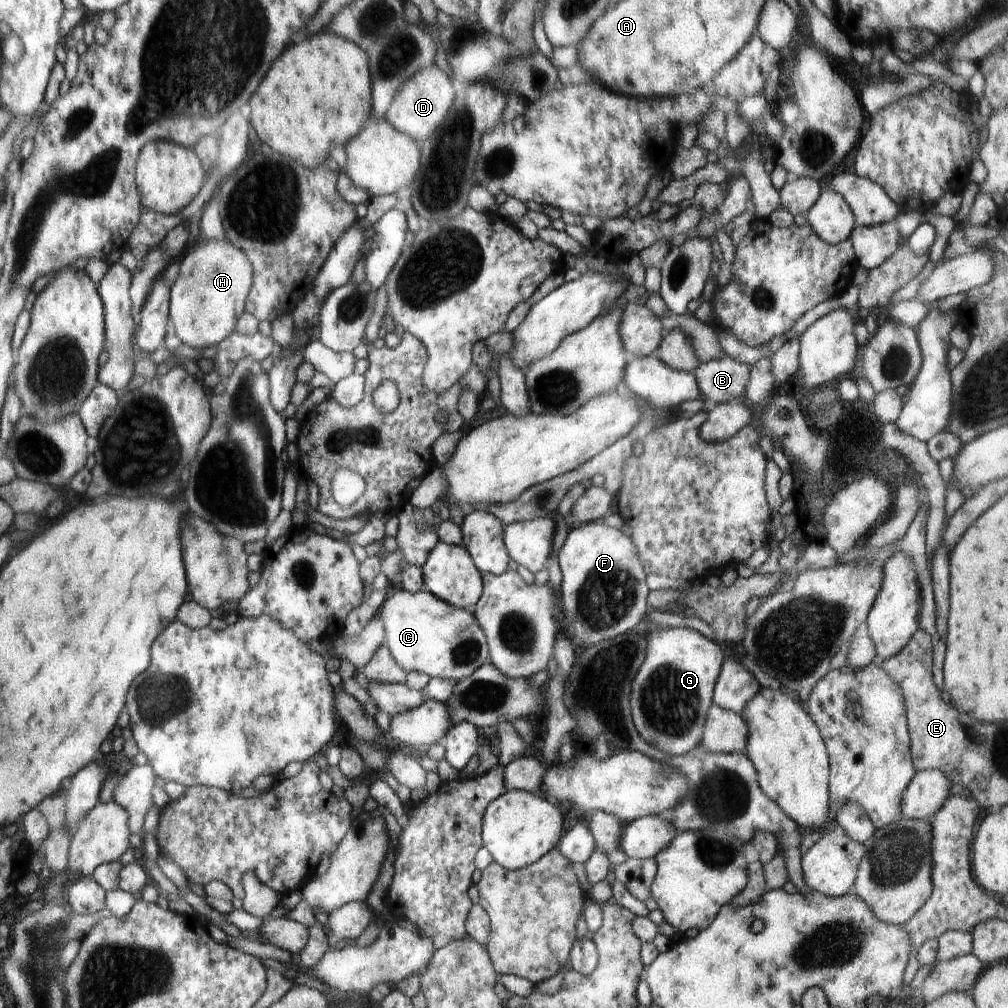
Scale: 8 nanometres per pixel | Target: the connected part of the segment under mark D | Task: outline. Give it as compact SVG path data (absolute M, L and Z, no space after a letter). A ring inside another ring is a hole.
M435 64L410 76L403 82L399 92L393 97L384 119L392 126L392 129L406 134L416 142L422 142L432 134L436 128L440 128L452 102L454 101L454 88L456 83L447 78L443 71L440 71Z

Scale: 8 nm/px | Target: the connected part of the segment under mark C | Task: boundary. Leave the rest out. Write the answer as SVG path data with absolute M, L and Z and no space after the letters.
M398 590L387 597L378 614L384 628L383 646L406 674L422 672L429 678L458 682L490 662L484 634L472 611L451 606L430 592Z

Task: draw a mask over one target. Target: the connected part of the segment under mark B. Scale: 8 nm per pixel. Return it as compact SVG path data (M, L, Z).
M727 355L700 363L693 373L701 393L700 399L709 407L733 400L740 401L745 395L751 368Z

